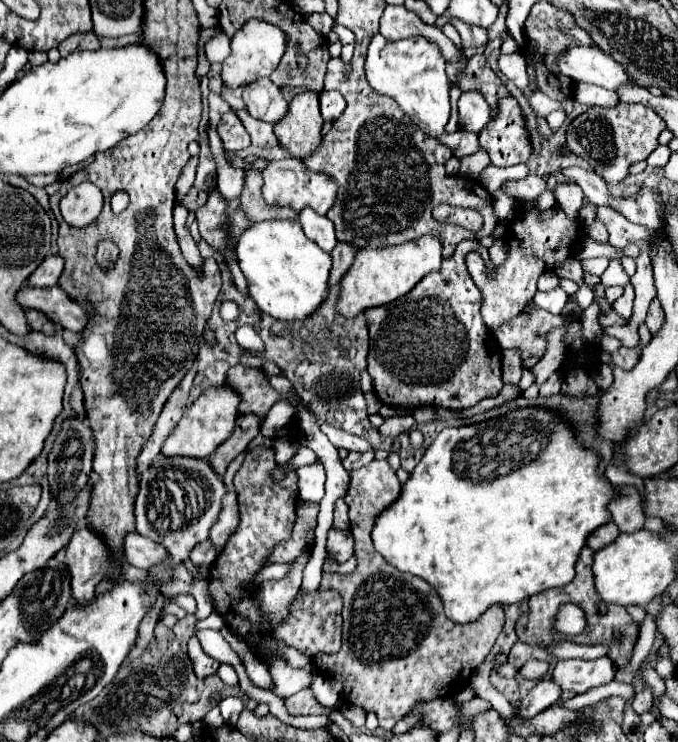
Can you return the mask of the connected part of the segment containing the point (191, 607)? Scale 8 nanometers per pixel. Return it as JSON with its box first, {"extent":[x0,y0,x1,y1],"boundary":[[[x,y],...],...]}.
{"extent":[165,595,196,614],"boundary":[[[177,595],[166,597],[165,603],[178,603],[180,607],[184,607],[187,613],[194,614],[196,612],[196,602],[191,595]]]}

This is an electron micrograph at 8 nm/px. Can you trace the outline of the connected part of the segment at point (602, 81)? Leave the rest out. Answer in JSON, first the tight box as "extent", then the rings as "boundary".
{"extent":[558,47,630,91],"boundary":[[[568,47],[558,55],[558,69],[574,79],[616,91],[620,83],[630,83],[622,65],[614,63],[610,55],[602,53],[598,47]]]}

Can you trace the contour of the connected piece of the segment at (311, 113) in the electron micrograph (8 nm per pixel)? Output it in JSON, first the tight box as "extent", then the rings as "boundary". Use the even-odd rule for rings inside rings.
{"extent":[274,91,322,159],"boundary":[[[302,91],[290,101],[288,113],[274,123],[274,133],[280,145],[292,153],[292,157],[304,159],[320,145],[322,123],[318,93]]]}

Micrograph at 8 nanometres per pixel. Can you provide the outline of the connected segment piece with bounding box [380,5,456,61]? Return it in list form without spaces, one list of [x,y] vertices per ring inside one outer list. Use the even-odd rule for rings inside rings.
[[[388,5],[380,17],[380,33],[388,41],[408,39],[414,35],[424,35],[434,41],[446,61],[456,61],[456,47],[454,43],[434,25],[424,23],[416,13],[408,11],[404,5]]]

